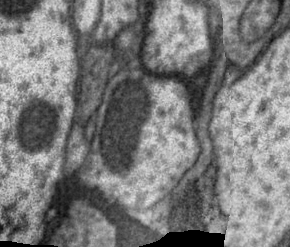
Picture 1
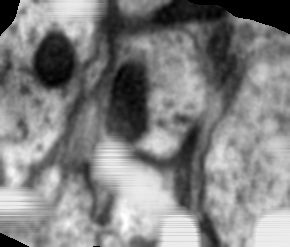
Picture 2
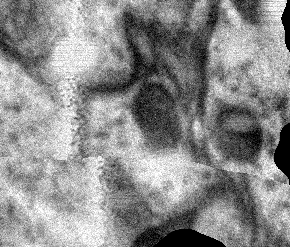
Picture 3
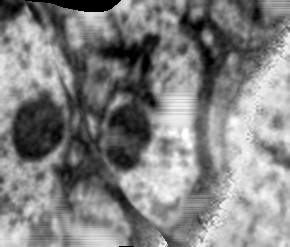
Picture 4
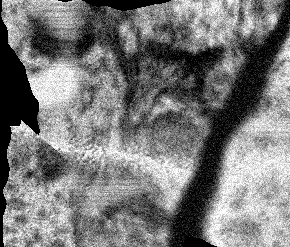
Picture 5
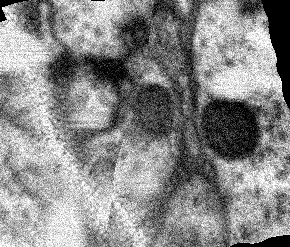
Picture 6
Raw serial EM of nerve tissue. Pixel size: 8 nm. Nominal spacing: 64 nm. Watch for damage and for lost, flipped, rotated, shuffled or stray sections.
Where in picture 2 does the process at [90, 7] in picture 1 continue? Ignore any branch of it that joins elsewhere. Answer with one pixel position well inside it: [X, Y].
[45, 184]

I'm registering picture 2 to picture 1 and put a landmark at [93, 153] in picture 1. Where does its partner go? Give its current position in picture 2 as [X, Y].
[118, 60]

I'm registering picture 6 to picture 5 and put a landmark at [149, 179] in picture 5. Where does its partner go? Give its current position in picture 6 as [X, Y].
[167, 158]

